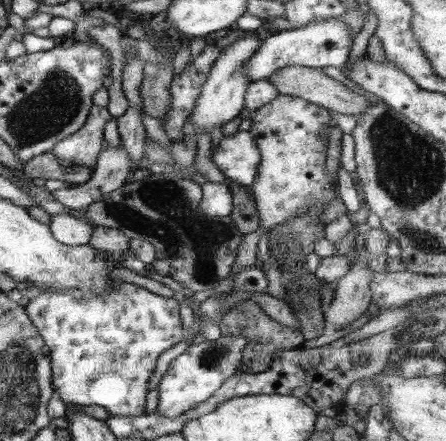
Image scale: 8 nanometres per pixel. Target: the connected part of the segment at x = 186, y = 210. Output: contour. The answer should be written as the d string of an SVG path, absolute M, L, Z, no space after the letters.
M153 173L150 177L124 183L121 188L80 211L94 227L115 228L129 239L151 243L157 260L171 262L171 278L195 294L213 290L228 279L243 237L231 217L201 214L201 199L199 179L182 179L173 173Z

